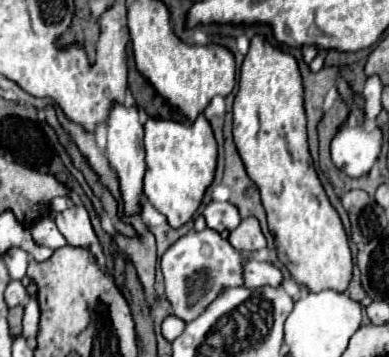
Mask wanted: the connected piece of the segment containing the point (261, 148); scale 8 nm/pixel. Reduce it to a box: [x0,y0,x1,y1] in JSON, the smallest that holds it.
[233,34,353,292]

